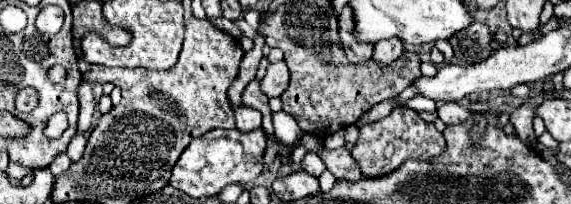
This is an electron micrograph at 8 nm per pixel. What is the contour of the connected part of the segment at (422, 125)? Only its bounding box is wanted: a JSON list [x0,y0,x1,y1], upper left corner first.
[351,108,445,176]

